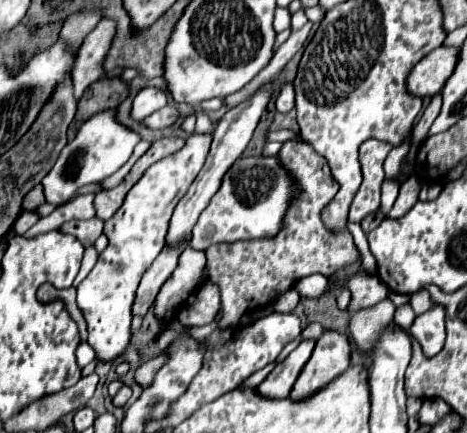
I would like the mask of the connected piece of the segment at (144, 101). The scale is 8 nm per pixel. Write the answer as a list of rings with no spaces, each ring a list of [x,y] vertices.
[[[143,88],[135,100],[133,100],[133,110],[131,110],[131,118],[135,120],[145,120],[145,116],[153,114],[155,110],[163,108],[167,104],[167,94],[159,88]]]

